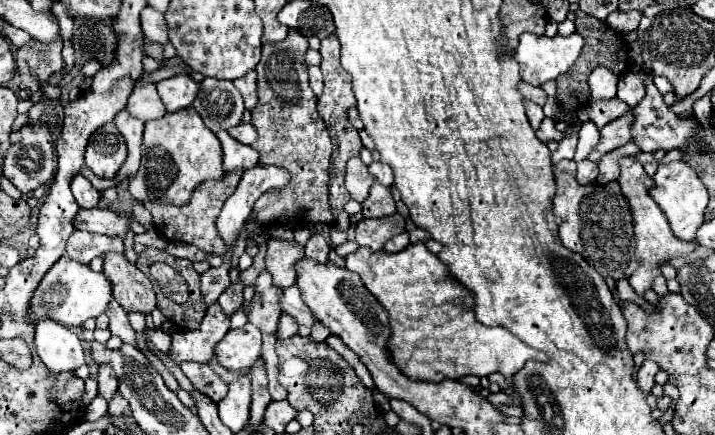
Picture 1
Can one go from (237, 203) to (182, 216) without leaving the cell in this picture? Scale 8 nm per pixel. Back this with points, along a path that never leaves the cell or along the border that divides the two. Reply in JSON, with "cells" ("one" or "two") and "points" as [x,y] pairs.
{"cells":"two","points":[[222,256],[226,251],[226,245],[225,242],[222,242],[216,228],[218,212],[221,212],[223,203],[235,192],[244,170]]}

